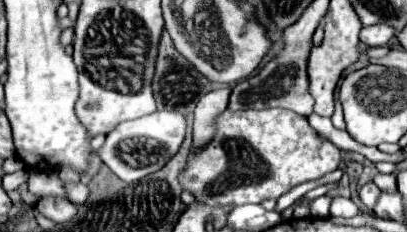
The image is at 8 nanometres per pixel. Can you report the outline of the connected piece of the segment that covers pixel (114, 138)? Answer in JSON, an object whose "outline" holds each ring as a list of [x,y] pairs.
{"outline":[[[155,111],[147,117],[119,123],[99,149],[101,161],[125,183],[135,183],[145,175],[159,171],[179,149],[185,137],[185,119],[173,111]]]}

